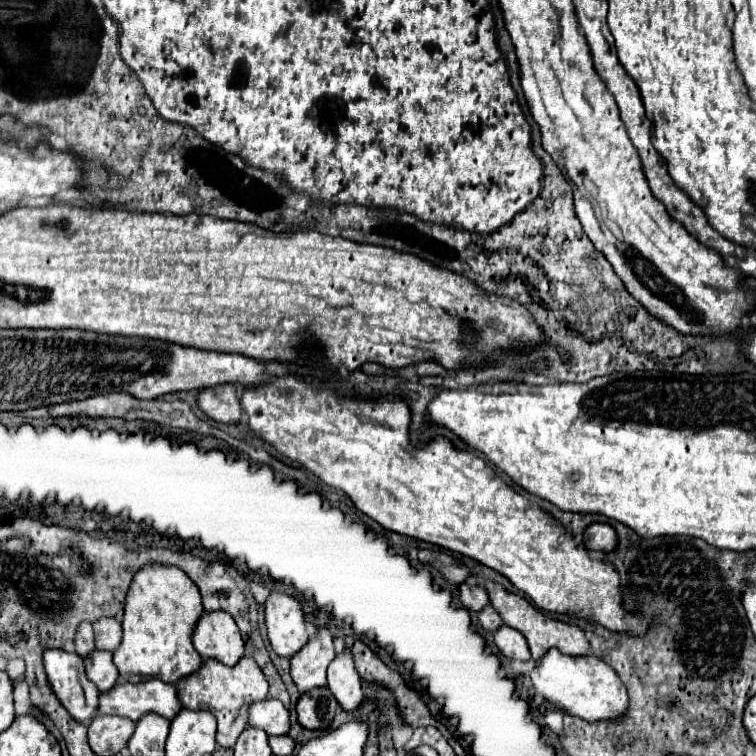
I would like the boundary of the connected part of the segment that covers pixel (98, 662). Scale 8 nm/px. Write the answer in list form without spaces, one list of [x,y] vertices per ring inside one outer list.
[[[94,650],[92,656],[86,658],[86,674],[100,692],[112,690],[118,682],[118,670],[112,662],[112,654],[102,650]]]

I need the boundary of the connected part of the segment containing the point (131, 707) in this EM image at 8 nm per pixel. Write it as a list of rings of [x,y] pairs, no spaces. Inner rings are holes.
[[[148,680],[140,684],[122,682],[112,690],[112,694],[100,694],[100,714],[126,716],[138,722],[144,714],[158,714],[172,720],[182,710],[178,690],[174,684],[160,680]]]

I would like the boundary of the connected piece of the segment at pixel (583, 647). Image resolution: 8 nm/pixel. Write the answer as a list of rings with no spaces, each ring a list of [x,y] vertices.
[[[488,582],[486,584],[486,590],[490,594],[490,604],[496,608],[496,612],[502,616],[504,624],[510,626],[510,628],[516,628],[518,632],[524,634],[524,638],[528,640],[528,646],[530,646],[530,652],[532,652],[532,660],[540,660],[550,648],[556,648],[560,650],[562,654],[566,656],[586,656],[590,652],[590,644],[584,636],[584,632],[578,628],[578,626],[572,626],[572,624],[564,624],[560,620],[552,620],[548,618],[540,608],[532,606],[526,598],[518,596],[518,594],[508,594],[500,584],[496,582]]]

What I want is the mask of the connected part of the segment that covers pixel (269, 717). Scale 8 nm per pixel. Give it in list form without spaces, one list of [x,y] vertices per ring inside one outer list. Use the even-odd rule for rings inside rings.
[[[268,698],[252,704],[252,710],[248,710],[248,724],[270,736],[286,736],[290,730],[290,714],[280,700]]]

